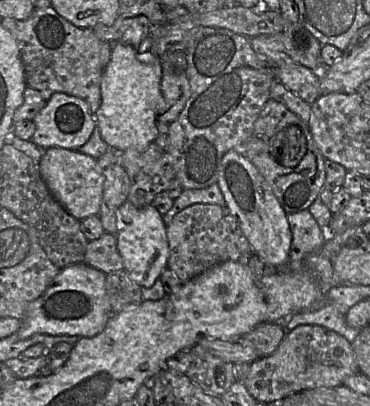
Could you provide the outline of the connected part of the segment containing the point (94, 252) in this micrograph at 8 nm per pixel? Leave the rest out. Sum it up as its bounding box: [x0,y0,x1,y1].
[84,232,124,274]

